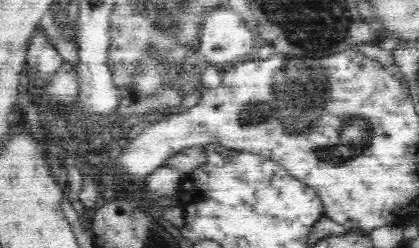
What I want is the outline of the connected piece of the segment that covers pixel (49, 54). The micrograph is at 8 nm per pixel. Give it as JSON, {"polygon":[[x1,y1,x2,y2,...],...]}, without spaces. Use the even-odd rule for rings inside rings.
{"polygon":[[37,29,31,36,25,60,29,79,36,86,45,86,54,74,63,66,63,58,57,48,48,40,48,36]]}

